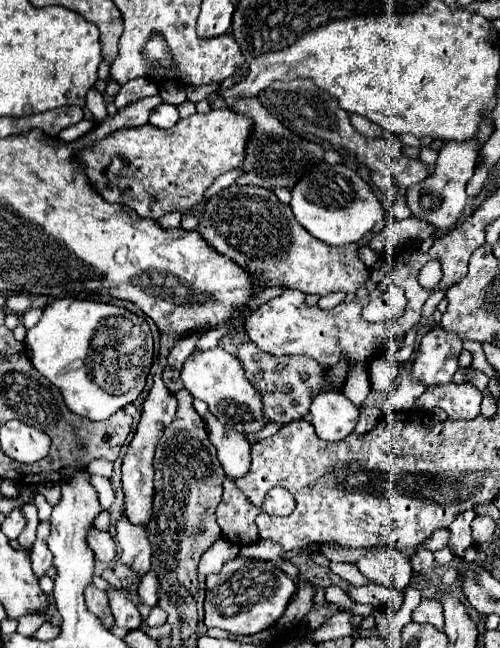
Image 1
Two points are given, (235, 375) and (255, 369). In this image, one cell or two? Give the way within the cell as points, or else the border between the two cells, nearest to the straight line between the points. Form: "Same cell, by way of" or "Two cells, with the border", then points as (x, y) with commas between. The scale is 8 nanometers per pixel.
Two cells, with the border (236, 356), (241, 361), (250, 383), (253, 383), (254, 387), (257, 387), (258, 391), (261, 392), (265, 416), (270, 422)

